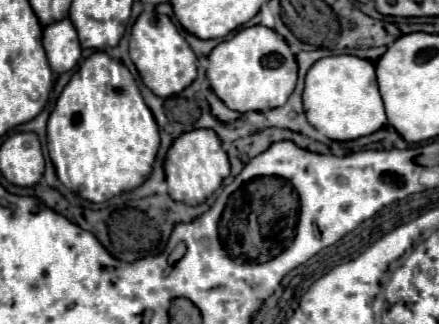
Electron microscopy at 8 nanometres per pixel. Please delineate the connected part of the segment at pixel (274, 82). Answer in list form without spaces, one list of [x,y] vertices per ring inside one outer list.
[[[251,26],[239,30],[229,40],[217,44],[211,50],[211,62],[207,66],[207,78],[211,90],[219,100],[235,112],[271,110],[283,106],[297,82],[297,62],[287,42],[267,26]]]

